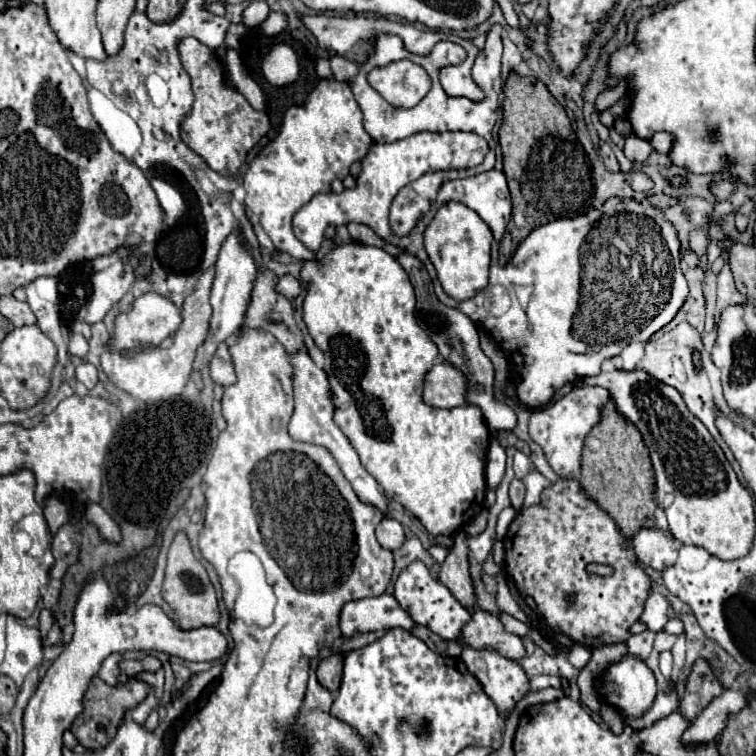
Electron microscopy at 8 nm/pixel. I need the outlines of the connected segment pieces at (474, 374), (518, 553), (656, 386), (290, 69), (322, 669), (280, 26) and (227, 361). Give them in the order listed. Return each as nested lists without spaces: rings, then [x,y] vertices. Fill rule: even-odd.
[[[403,253],[399,259],[397,259],[403,269],[409,273],[409,279],[413,283],[413,289],[415,289],[415,297],[417,297],[417,307],[415,307],[415,315],[417,317],[417,323],[421,325],[421,329],[425,329],[425,333],[429,333],[429,339],[437,345],[439,349],[439,355],[449,363],[453,365],[457,371],[461,371],[467,379],[467,403],[469,405],[475,405],[483,411],[483,417],[491,429],[491,445],[489,445],[489,455],[487,455],[487,471],[485,471],[485,477],[487,477],[487,487],[489,489],[497,489],[499,483],[503,481],[503,475],[505,475],[505,449],[503,445],[499,443],[497,439],[497,433],[499,431],[513,431],[515,425],[517,425],[517,415],[515,411],[501,399],[495,399],[495,393],[493,393],[493,381],[495,381],[495,373],[493,373],[493,365],[489,361],[489,357],[481,351],[479,347],[479,333],[477,333],[477,327],[475,323],[463,315],[459,309],[451,309],[451,307],[445,307],[433,293],[433,283],[427,275],[427,269],[423,267],[423,263],[411,255],[411,253]]]
[[[559,479],[543,493],[543,505],[533,505],[521,509],[521,515],[509,525],[505,541],[505,567],[513,577],[513,583],[519,591],[533,597],[537,611],[547,619],[547,625],[555,633],[565,633],[575,643],[581,643],[589,649],[595,649],[603,643],[621,643],[629,639],[629,627],[643,613],[645,599],[651,591],[651,579],[637,567],[637,557],[633,549],[627,549],[627,539],[623,539],[615,521],[601,511],[585,493],[579,483],[573,479]],[[589,563],[603,563],[613,567],[611,577],[595,577],[587,573]],[[563,593],[573,593],[573,603],[563,597]]]
[[[603,371],[595,377],[583,377],[575,387],[589,387],[589,385],[601,385],[605,387],[611,397],[615,399],[615,405],[619,413],[627,417],[643,435],[643,441],[649,449],[649,455],[653,459],[655,469],[655,481],[657,481],[657,503],[663,507],[669,531],[671,535],[681,541],[683,545],[697,545],[707,549],[711,555],[719,559],[737,559],[745,557],[749,549],[753,547],[755,537],[755,507],[751,493],[739,483],[733,467],[725,459],[721,447],[715,443],[711,433],[705,429],[705,425],[689,413],[689,409],[683,403],[683,397],[677,389],[663,385],[655,381],[645,371]]]
[[[285,43],[275,45],[263,57],[261,71],[263,71],[265,79],[271,85],[289,85],[289,83],[293,83],[299,75],[299,61],[297,61],[295,51]]]
[[[329,655],[325,661],[319,663],[317,667],[317,681],[329,689],[329,691],[337,691],[341,685],[341,675],[343,675],[343,655]]]
[[[271,13],[267,17],[267,21],[261,23],[261,31],[265,35],[277,35],[277,33],[281,33],[287,27],[287,23],[289,23],[289,19],[287,19],[285,13]]]
[[[225,343],[219,345],[215,357],[211,359],[209,373],[211,373],[211,379],[221,387],[229,387],[229,385],[233,385],[237,381],[233,361],[231,361],[231,355],[229,355],[229,347]]]

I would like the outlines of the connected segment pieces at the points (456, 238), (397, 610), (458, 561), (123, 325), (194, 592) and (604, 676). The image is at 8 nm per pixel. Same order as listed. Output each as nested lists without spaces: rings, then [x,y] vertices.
[[[449,201],[437,211],[433,223],[425,231],[425,251],[437,269],[437,277],[441,281],[443,291],[449,297],[457,301],[471,299],[487,287],[491,241],[491,229],[473,209],[465,207],[463,203]]]
[[[389,593],[345,603],[339,613],[339,629],[343,637],[393,627],[411,631],[415,627],[415,621],[399,607],[397,599]]]
[[[459,531],[453,537],[455,545],[451,549],[451,553],[447,555],[445,563],[441,565],[439,571],[439,581],[455,595],[455,599],[465,605],[465,609],[473,609],[477,603],[475,597],[475,587],[469,575],[469,559],[467,559],[467,535],[465,531]]]
[[[145,293],[141,295],[135,303],[133,309],[127,313],[121,313],[115,321],[115,333],[109,343],[109,349],[115,351],[125,351],[125,349],[135,349],[141,345],[159,345],[167,337],[171,337],[181,325],[181,311],[173,305],[171,299],[161,297],[157,293]]]
[[[177,533],[169,547],[167,555],[167,571],[163,581],[163,599],[175,613],[175,621],[179,629],[197,629],[203,625],[217,625],[219,623],[219,607],[215,589],[207,577],[205,567],[195,559],[189,547],[189,539],[185,533]]]
[[[625,655],[617,663],[611,663],[599,677],[597,677],[597,697],[603,705],[613,707],[623,717],[643,717],[649,707],[653,705],[657,695],[657,681],[653,671],[647,667],[645,661],[641,661],[635,655]]]

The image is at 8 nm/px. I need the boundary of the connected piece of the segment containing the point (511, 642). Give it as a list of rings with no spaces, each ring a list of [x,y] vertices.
[[[487,611],[473,613],[473,619],[463,627],[461,643],[471,645],[473,649],[493,649],[513,661],[525,657],[525,647],[521,637],[507,633],[499,617]]]

